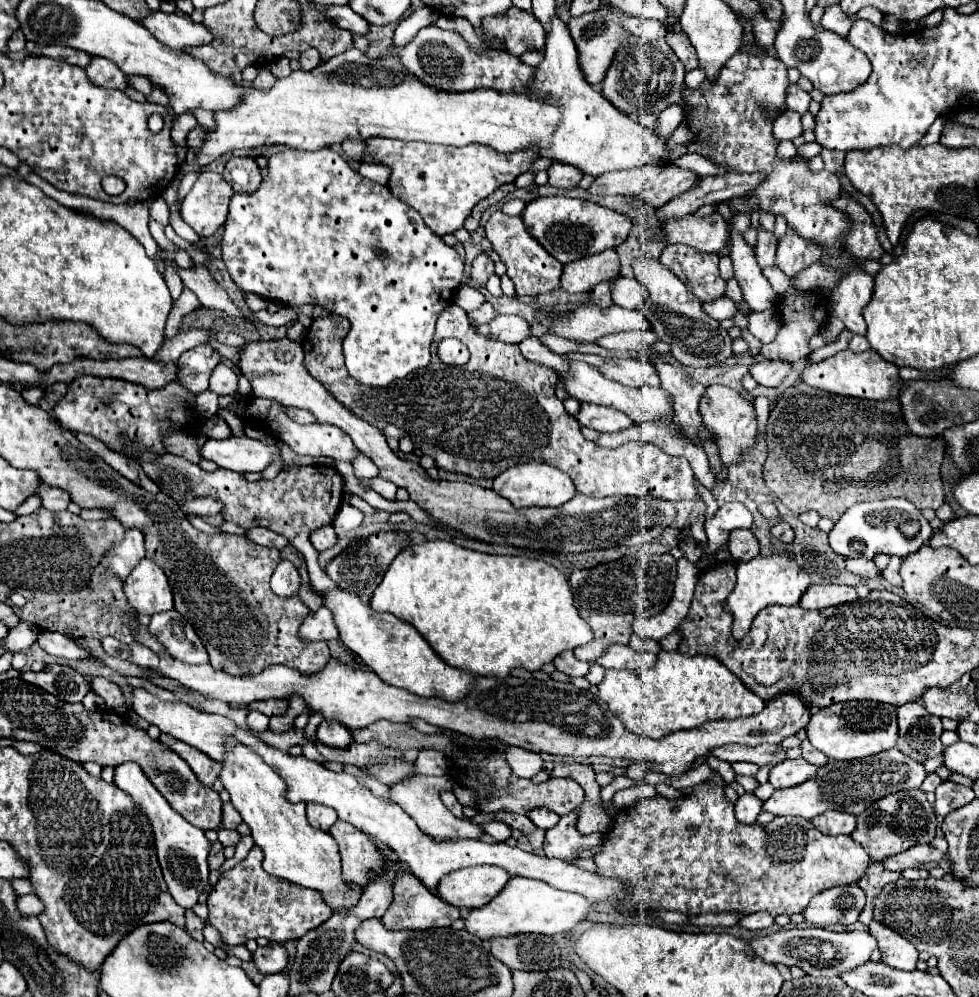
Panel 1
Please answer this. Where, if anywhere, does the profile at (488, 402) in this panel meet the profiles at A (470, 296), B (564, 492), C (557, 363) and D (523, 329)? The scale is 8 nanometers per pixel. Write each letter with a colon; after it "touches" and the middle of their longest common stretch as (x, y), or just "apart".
A: touches (460, 307)
B: touches (544, 463)
C: touches (535, 361)
D: touches (493, 339)

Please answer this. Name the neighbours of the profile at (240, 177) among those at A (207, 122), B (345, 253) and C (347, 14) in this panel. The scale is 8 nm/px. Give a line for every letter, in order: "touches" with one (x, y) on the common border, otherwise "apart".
A: apart
B: touches (252, 192)
C: apart

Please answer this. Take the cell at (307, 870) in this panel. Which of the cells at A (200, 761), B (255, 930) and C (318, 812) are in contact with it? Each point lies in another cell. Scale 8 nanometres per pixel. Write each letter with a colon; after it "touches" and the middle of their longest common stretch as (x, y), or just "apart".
A: touches (219, 771)
B: touches (292, 881)
C: touches (309, 823)

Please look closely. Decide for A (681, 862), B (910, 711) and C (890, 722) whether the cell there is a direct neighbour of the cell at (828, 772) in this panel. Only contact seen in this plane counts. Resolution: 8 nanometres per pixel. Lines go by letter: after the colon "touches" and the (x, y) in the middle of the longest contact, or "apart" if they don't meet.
A: touches (794, 816)
B: touches (908, 755)
C: touches (863, 757)

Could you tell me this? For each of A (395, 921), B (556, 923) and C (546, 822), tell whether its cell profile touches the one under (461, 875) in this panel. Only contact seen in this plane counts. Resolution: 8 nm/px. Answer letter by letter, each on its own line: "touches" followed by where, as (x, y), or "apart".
A: touches (450, 903)
B: touches (491, 899)
C: apart

